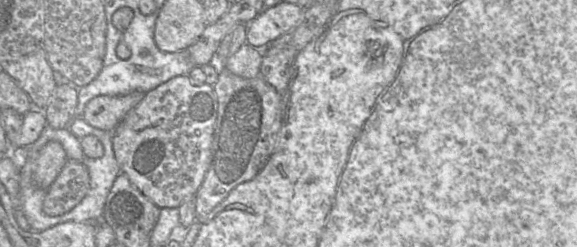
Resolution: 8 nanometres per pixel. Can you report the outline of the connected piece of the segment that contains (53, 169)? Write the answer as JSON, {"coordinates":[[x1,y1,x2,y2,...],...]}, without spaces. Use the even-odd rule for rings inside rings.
{"coordinates":[[49,141,40,151,33,180,36,186,47,190,55,181,67,161,63,146,57,141]]}

